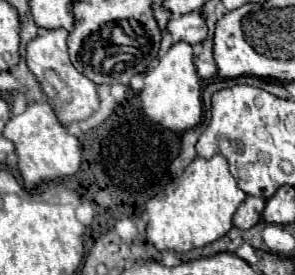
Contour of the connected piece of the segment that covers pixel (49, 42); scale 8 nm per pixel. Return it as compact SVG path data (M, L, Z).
M65 28L56 30L39 29L37 38L27 44L27 66L43 84L43 90L51 104L55 104L55 114L61 124L71 124L89 118L99 108L99 92L97 84L91 82L85 74L81 74L69 60L67 52L67 36Z

